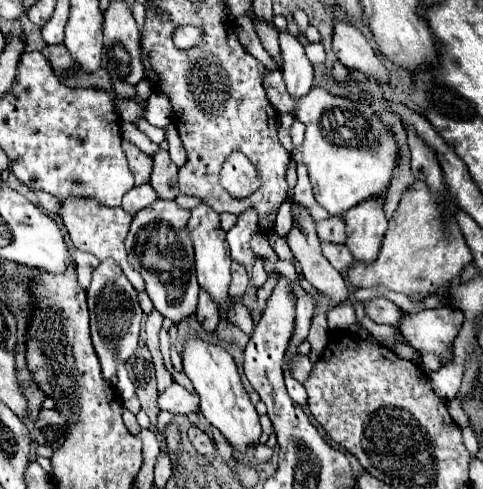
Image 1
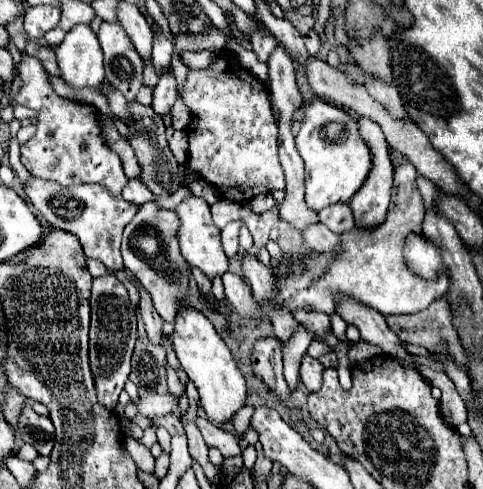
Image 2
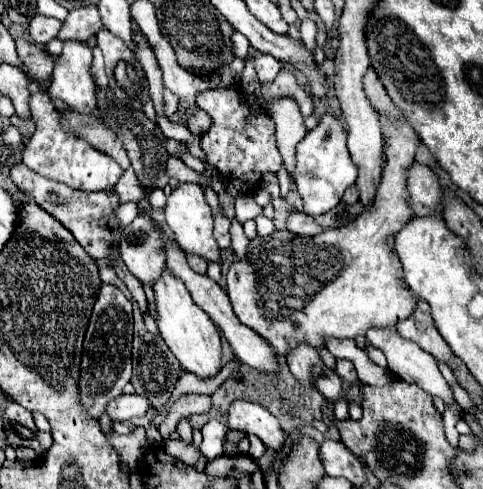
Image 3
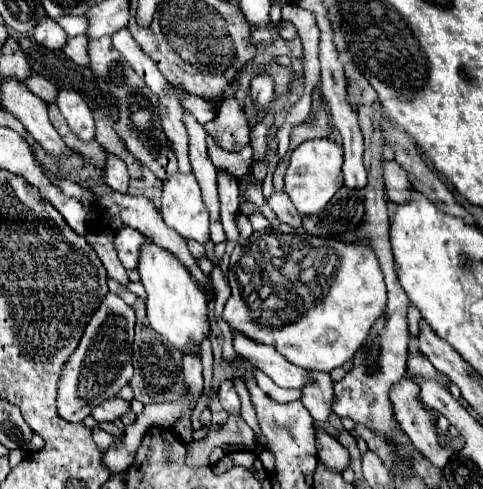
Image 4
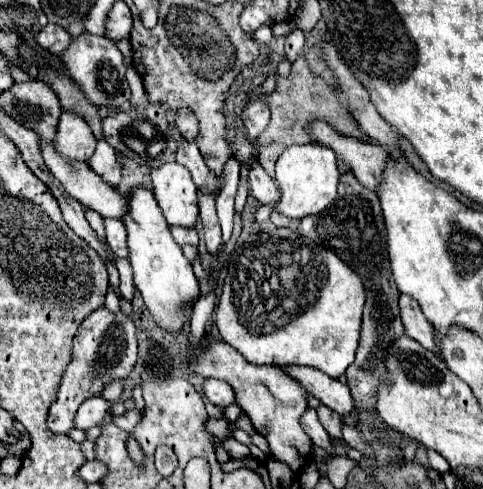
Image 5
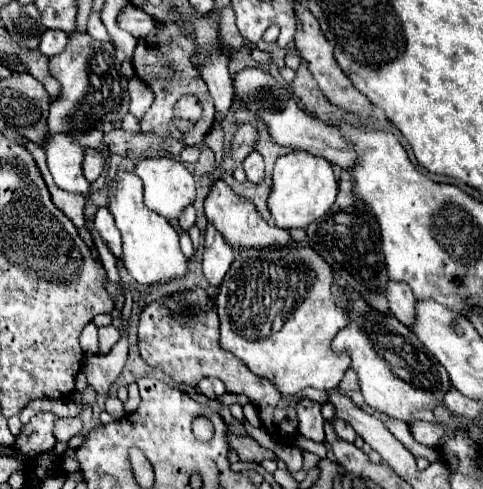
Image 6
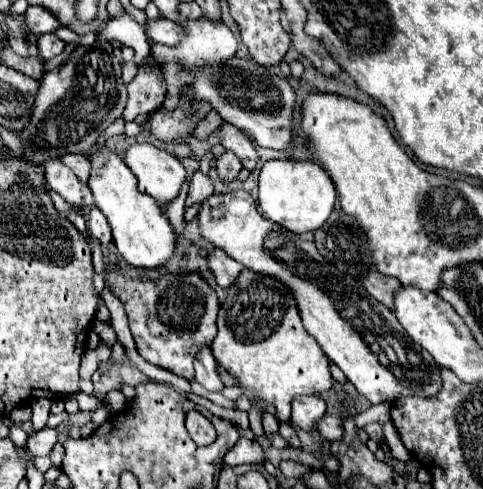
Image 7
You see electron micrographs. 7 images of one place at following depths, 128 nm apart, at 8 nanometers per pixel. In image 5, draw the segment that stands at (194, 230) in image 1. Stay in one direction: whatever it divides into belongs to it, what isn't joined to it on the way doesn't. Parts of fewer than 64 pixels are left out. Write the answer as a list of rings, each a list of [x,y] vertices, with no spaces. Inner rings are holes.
[[[172,162],[152,170],[154,198],[170,226],[196,228],[198,224],[198,198],[196,184],[190,172]]]

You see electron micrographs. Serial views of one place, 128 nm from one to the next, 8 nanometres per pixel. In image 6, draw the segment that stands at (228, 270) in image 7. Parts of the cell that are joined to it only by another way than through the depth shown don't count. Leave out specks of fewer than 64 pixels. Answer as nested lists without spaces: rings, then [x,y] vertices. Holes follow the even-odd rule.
[[[208,222],[206,226],[206,244],[204,244],[204,276],[212,286],[220,286],[224,274],[228,272],[234,260],[232,248],[224,236]]]

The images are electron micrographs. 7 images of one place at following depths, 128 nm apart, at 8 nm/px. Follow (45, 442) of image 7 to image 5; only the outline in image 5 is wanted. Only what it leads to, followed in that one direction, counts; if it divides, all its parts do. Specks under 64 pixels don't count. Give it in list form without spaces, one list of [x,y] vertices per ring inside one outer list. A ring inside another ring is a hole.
[[[104,398],[86,400],[76,414],[76,428],[92,428],[92,426],[100,424],[106,418],[106,414],[110,412],[110,406],[112,404]]]

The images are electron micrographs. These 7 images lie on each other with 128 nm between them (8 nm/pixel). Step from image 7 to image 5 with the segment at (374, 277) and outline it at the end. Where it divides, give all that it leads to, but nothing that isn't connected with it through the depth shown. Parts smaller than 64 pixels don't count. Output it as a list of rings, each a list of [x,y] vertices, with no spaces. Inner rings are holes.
[[[402,294],[400,296],[400,312],[402,312],[402,322],[406,326],[406,334],[412,340],[420,342],[426,350],[430,350],[438,358],[442,358],[440,350],[438,350],[438,344],[436,344],[436,338],[434,338],[434,328],[428,322],[428,318],[422,314],[420,306],[416,304],[416,300]]]

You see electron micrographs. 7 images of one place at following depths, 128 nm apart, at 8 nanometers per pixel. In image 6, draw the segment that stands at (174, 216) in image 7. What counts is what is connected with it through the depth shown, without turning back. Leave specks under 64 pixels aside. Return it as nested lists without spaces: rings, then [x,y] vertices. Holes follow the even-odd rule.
[[[177,220],[173,221],[172,225],[178,232],[180,247],[184,256],[186,256],[187,259],[190,259],[190,257],[192,257],[194,254],[194,247],[188,232],[184,232],[183,230],[180,230]]]

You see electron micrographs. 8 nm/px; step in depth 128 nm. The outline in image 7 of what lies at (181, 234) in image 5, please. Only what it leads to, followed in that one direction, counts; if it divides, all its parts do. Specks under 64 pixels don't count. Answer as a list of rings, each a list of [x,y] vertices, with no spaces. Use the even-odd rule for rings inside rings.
[[[196,172],[190,178],[190,192],[188,192],[188,198],[186,198],[186,208],[200,202],[200,200],[206,200],[212,194],[214,194],[212,180],[208,176],[204,176],[202,172]]]

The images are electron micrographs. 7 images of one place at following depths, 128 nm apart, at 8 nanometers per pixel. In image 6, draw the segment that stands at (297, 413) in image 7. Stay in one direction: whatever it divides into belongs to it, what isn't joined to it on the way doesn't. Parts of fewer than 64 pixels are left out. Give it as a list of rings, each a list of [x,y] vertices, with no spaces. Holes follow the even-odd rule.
[[[302,400],[298,404],[298,432],[314,442],[324,442],[324,418],[318,402]]]

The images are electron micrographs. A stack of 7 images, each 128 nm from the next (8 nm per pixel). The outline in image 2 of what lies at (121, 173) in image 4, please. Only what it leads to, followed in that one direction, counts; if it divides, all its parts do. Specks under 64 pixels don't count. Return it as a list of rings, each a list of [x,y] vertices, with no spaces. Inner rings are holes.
[[[136,178],[136,180],[130,180],[130,182],[128,182],[128,186],[126,186],[124,192],[122,192],[122,198],[124,198],[126,202],[132,202],[132,204],[136,204],[136,206],[142,206],[142,204],[146,204],[146,202],[152,200],[152,192]]]

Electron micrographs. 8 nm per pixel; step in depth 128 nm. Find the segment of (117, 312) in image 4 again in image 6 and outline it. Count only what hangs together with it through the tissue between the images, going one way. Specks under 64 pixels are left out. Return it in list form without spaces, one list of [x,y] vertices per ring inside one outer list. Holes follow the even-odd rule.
[[[88,322],[80,334],[80,346],[84,354],[92,356],[98,354],[98,326],[94,322]],[[38,412],[26,430],[18,436],[14,448],[22,452],[24,458],[32,458],[36,452],[48,450],[56,446],[56,436],[54,436],[54,424],[58,416],[52,412]]]

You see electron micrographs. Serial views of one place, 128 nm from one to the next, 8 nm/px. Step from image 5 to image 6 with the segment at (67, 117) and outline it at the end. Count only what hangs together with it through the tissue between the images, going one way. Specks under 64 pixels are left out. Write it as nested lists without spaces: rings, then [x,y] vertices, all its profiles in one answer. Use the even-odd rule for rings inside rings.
[[[58,132],[48,140],[46,144],[48,168],[58,188],[74,194],[88,194],[90,182],[82,174],[82,162],[86,150],[88,148],[82,146],[68,132]]]

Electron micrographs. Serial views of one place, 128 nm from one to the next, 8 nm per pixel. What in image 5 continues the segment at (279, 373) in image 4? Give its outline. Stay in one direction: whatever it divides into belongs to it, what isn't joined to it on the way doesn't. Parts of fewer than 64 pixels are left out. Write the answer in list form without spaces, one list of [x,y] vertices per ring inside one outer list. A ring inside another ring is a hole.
[[[290,364],[290,366],[280,366],[280,368],[284,370],[286,376],[298,380],[298,384],[306,388],[308,394],[316,396],[324,406],[338,412],[340,416],[354,412],[354,402],[346,384],[340,384],[338,380],[326,376],[324,372],[308,368],[308,366]]]

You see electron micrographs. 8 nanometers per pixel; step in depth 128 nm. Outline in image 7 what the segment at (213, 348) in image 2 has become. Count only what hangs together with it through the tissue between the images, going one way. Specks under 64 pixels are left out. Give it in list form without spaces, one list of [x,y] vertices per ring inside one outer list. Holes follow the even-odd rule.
[[[94,148],[94,152],[90,152],[90,164],[92,164],[92,174],[88,186],[94,192],[96,208],[102,210],[102,214],[108,218],[112,226],[114,244],[120,256],[130,266],[142,270],[154,270],[166,266],[176,250],[176,234],[168,218],[164,216],[160,204],[156,204],[156,200],[144,196],[138,190],[136,176],[130,172],[124,160],[116,156],[112,150]]]

